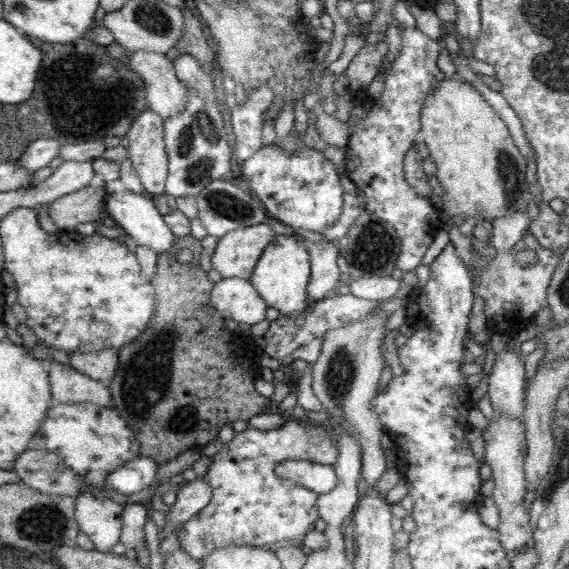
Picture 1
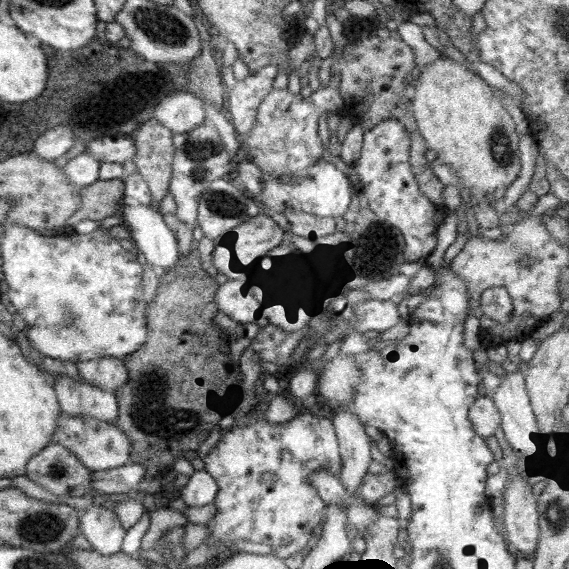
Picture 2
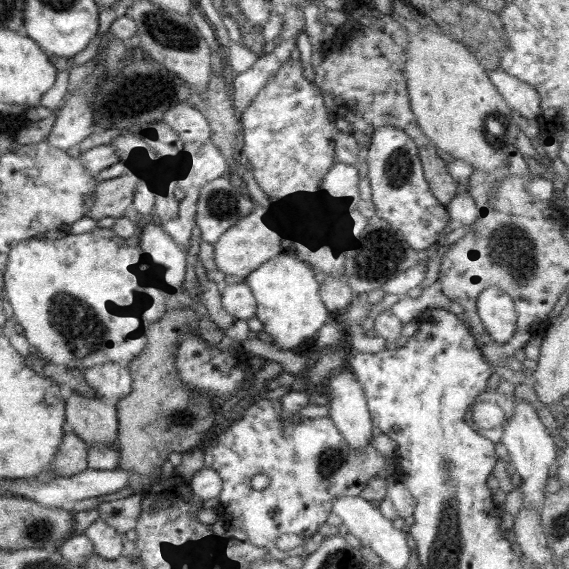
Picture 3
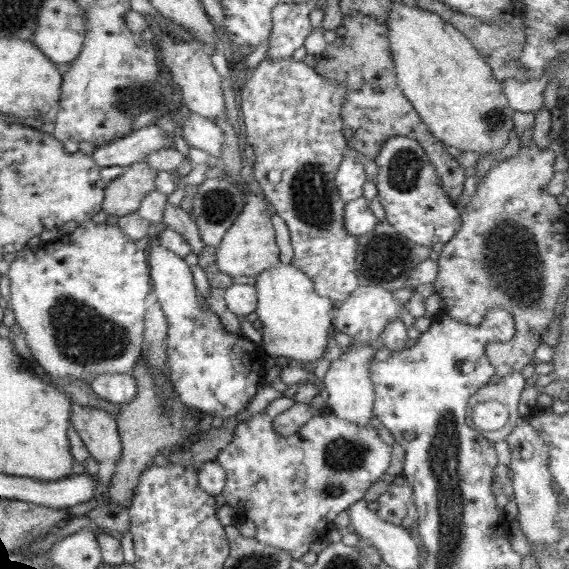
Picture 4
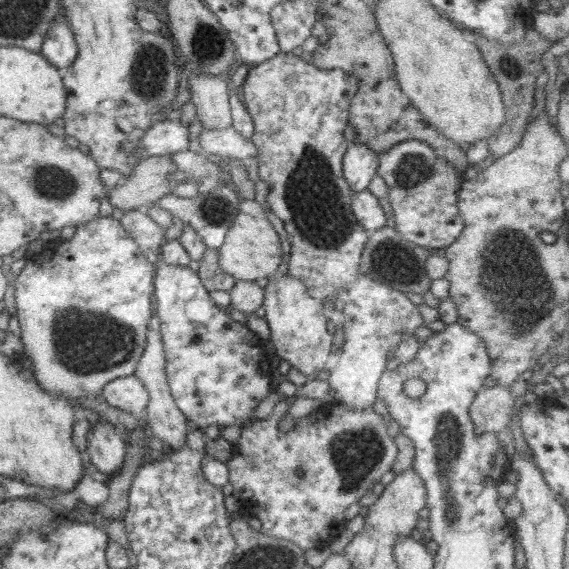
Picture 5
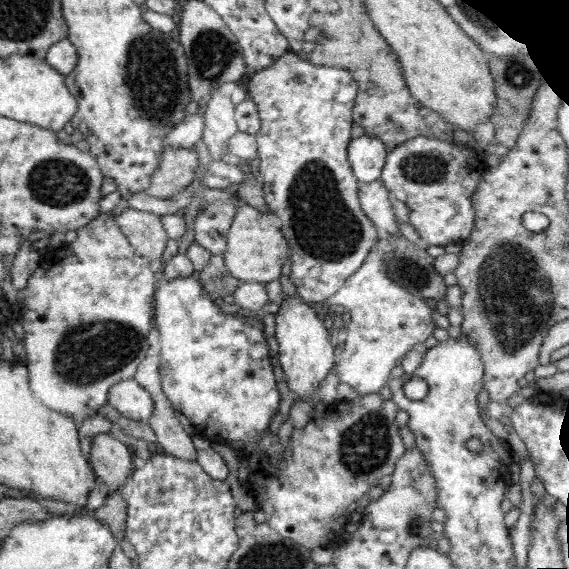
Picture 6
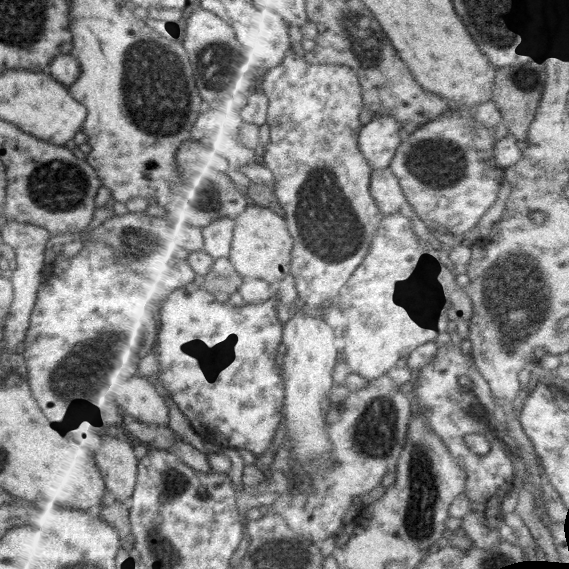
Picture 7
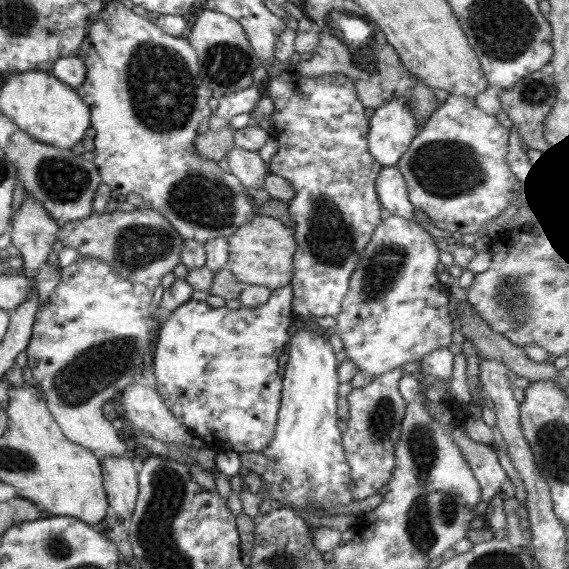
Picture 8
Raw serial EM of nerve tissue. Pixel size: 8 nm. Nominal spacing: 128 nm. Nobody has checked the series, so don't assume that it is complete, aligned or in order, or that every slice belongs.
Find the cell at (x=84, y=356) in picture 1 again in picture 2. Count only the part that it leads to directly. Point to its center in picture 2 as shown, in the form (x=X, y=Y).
(x=108, y=374)

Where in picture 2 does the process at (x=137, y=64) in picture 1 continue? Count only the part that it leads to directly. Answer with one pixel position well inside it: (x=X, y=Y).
(x=180, y=112)

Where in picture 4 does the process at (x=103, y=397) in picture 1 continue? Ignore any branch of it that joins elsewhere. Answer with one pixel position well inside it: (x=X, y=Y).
(x=99, y=433)

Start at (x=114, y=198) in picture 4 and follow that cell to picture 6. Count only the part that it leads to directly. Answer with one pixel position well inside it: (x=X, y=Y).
(x=177, y=166)

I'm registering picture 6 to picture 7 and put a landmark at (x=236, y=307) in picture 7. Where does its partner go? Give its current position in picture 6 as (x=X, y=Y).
(x=234, y=312)

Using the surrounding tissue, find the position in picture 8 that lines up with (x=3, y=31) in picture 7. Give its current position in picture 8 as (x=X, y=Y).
(x=5, y=26)

